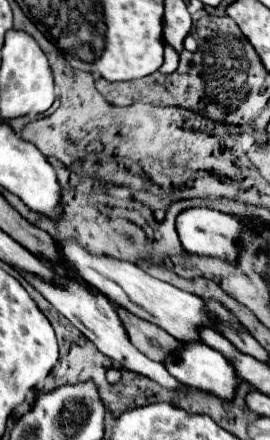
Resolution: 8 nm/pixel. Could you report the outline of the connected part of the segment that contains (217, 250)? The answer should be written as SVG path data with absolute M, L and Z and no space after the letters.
M193 207L185 209L177 215L175 221L179 241L183 243L183 249L189 253L197 255L209 255L209 257L223 257L231 263L237 259L237 241L239 241L239 231L241 231L241 221L233 215L209 209L209 207Z

